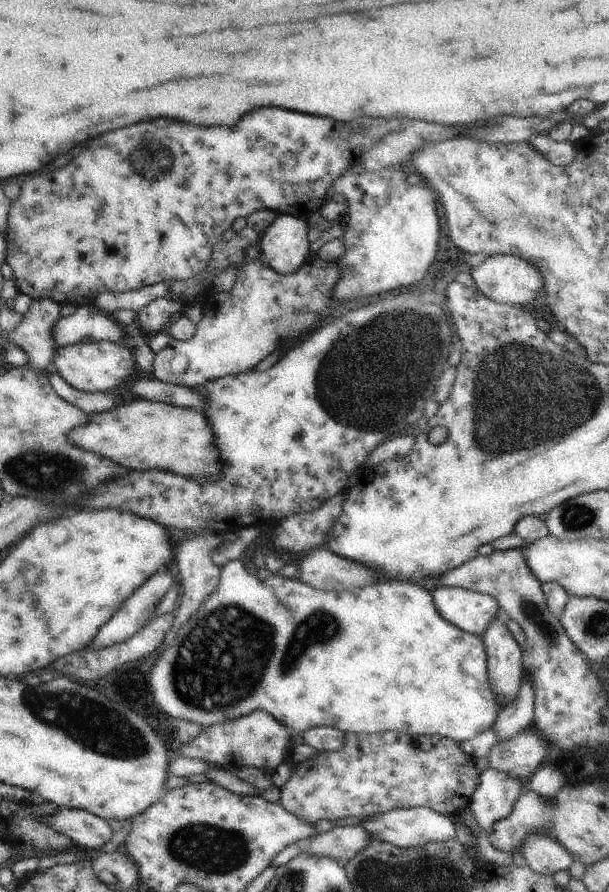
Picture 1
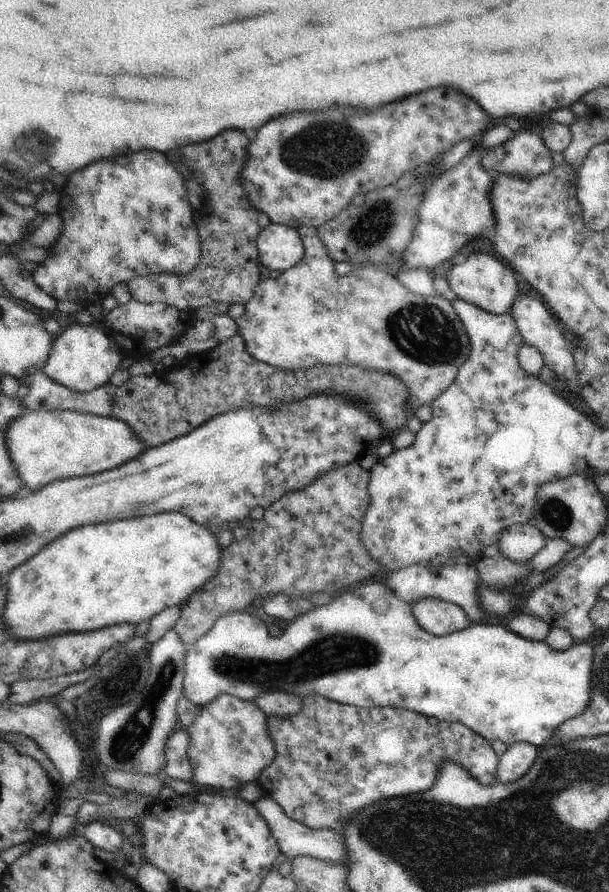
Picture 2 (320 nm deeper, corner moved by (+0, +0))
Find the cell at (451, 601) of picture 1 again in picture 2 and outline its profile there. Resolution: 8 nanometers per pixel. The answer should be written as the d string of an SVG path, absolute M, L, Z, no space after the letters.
M422 598L411 606L416 622L434 636L461 632L472 623L459 605L438 598Z

